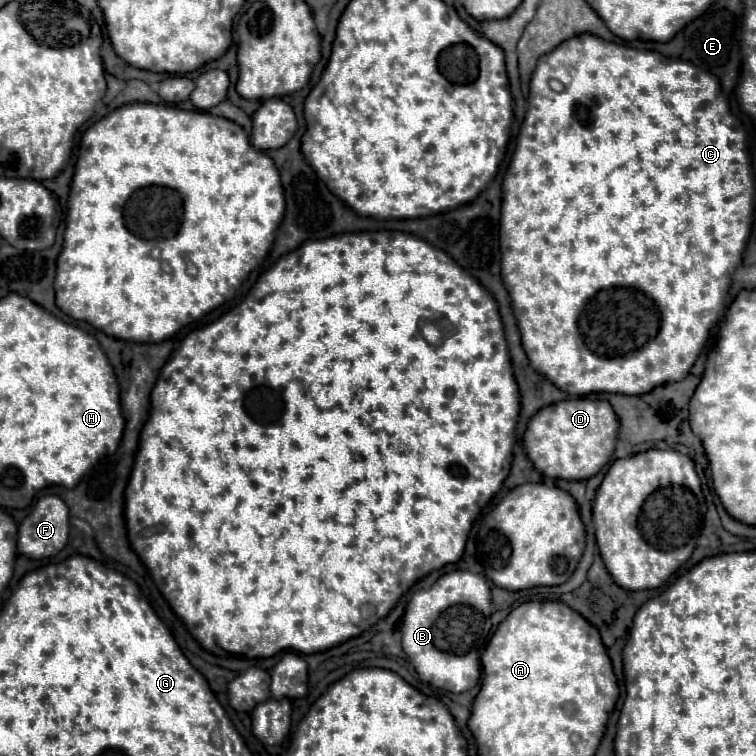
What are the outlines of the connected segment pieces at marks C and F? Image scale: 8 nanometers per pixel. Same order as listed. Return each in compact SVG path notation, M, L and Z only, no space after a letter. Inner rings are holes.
M580 35L538 59L530 81L530 107L518 135L518 147L504 179L500 217L501 273L518 319L522 347L532 369L548 377L570 395L620 393L644 395L654 387L682 381L708 340L716 340L720 311L730 287L730 277L742 261L750 233L754 205L754 177L744 151L746 133L732 117L714 75L682 59L670 59L658 51L646 51L606 43L592 35Z
M44 495L20 523L18 551L30 559L58 555L68 541L68 507L58 495Z

